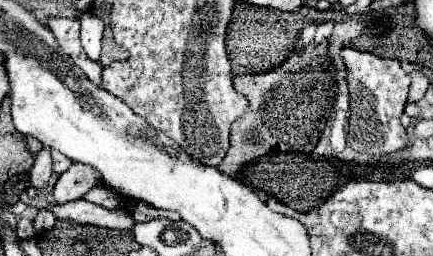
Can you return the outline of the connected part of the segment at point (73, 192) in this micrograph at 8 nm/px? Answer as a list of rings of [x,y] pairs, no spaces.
[[[73,163],[63,175],[59,175],[55,187],[53,187],[53,203],[65,205],[71,201],[81,199],[91,187],[101,183],[99,171],[93,167],[87,167],[83,163]]]

